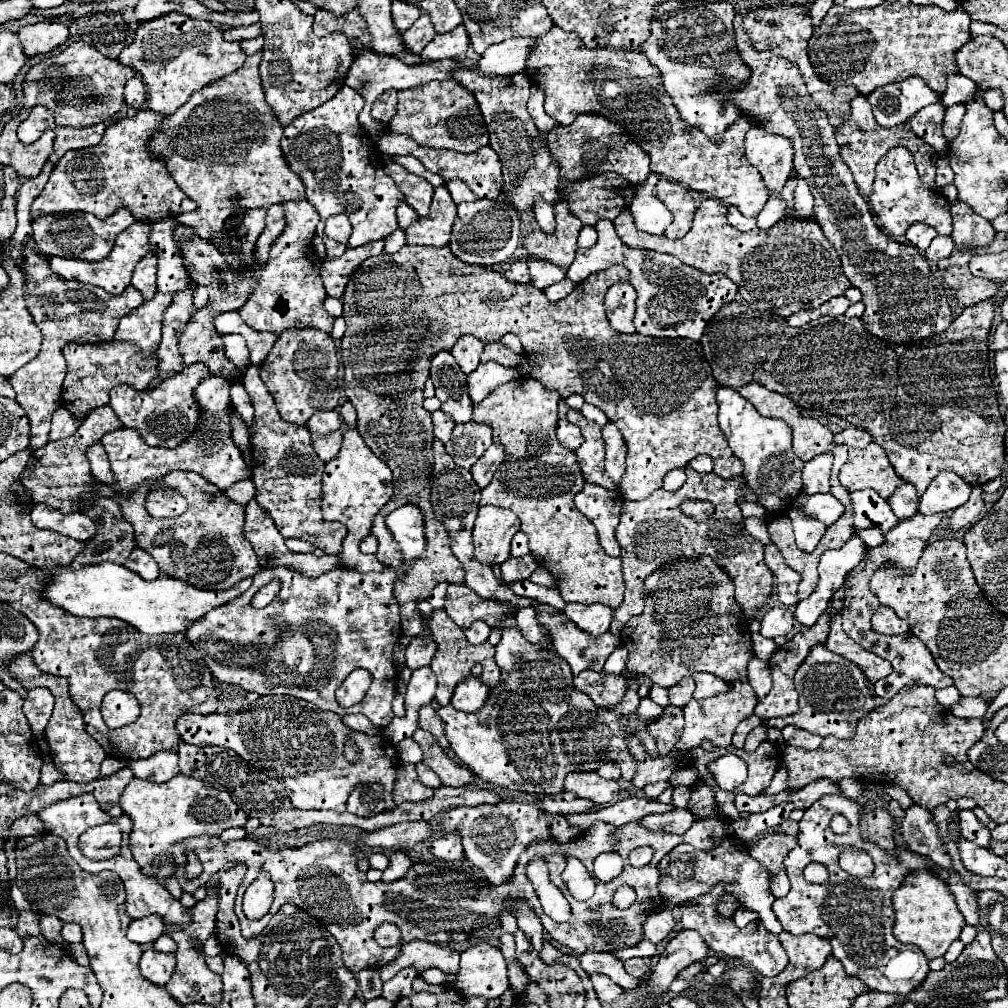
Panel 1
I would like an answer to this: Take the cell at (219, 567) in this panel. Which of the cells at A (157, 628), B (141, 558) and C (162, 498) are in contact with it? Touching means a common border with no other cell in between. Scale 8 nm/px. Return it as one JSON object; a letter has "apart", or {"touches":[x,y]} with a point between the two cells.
{"A":{"touches":[203,589]},"B":{"touches":[151,557]},"C":{"touches":[173,491]}}

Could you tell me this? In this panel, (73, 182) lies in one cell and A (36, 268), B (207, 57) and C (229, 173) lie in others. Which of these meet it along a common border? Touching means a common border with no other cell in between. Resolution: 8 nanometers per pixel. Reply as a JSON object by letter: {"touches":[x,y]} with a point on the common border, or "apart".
{"A":"apart","B":{"touches":[155,112]},"C":{"touches":[168,171]}}

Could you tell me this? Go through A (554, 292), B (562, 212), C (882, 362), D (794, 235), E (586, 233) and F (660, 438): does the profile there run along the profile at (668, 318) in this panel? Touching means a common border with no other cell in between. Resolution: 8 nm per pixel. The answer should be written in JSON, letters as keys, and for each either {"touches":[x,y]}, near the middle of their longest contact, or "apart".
{"A":{"touches":[571,280]},"B":{"touches":[573,260]},"C":{"touches":[712,317]},"D":{"touches":[674,256]},"E":{"touches":[596,239]},"F":{"touches":[667,337]}}

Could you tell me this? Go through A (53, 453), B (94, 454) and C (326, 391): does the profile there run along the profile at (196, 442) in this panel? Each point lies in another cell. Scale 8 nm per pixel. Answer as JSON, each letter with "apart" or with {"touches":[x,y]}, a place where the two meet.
{"A":{"touches":[108,431]},"B":{"touches":[109,463]},"C":"apart"}

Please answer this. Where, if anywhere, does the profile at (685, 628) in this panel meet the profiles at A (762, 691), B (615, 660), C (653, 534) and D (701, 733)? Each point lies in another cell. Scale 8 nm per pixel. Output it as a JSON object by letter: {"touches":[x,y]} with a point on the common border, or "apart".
{"A":{"touches":[747,667]},"B":{"touches":[626,657]},"C":{"touches":[683,558]},"D":{"touches":[738,682]}}

